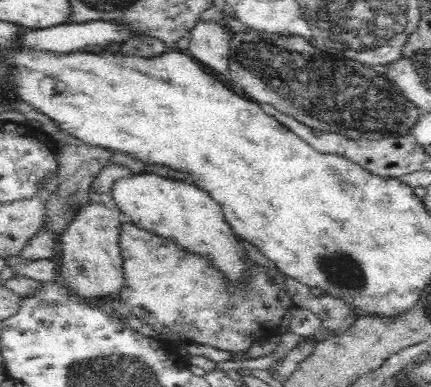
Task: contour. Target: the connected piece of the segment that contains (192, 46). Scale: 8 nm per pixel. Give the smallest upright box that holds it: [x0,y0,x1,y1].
[186,20,230,80]

